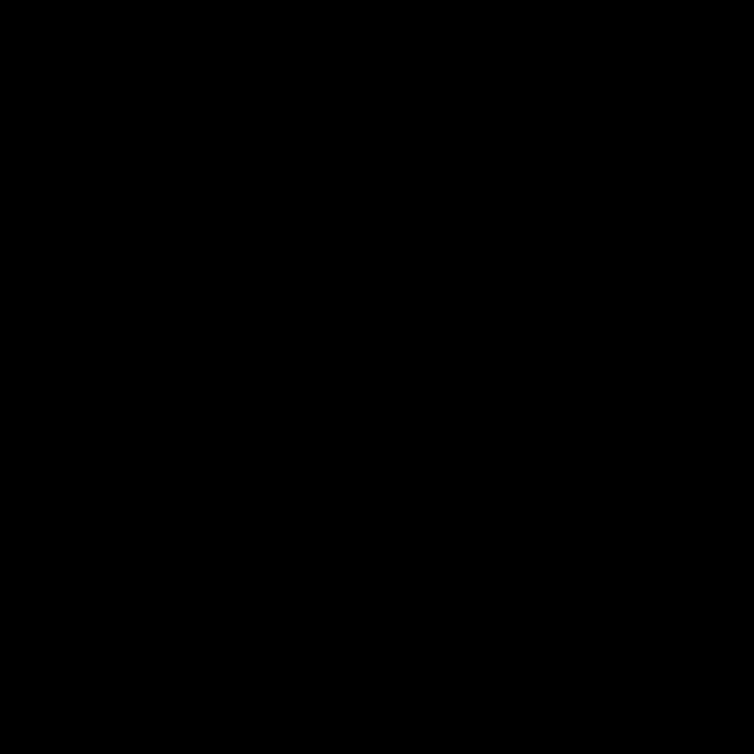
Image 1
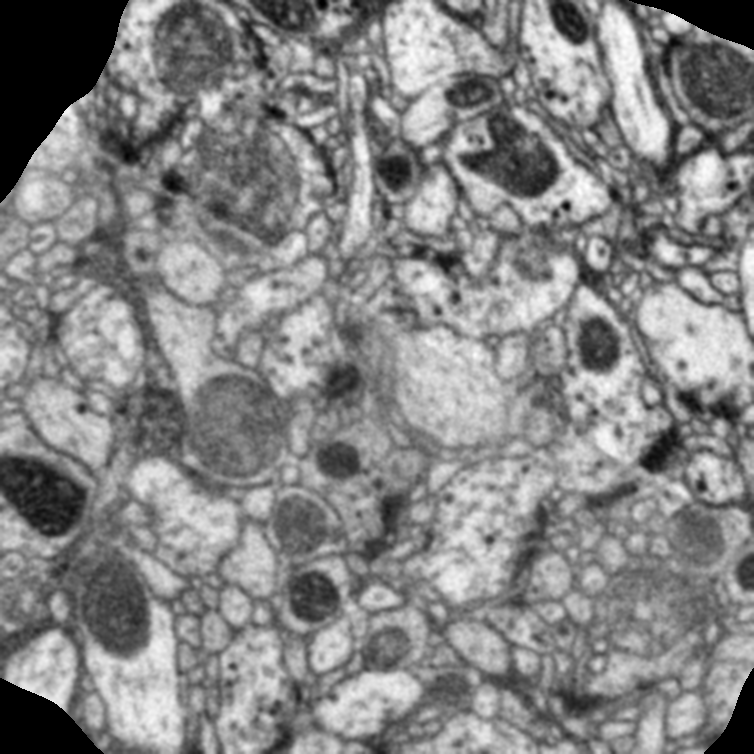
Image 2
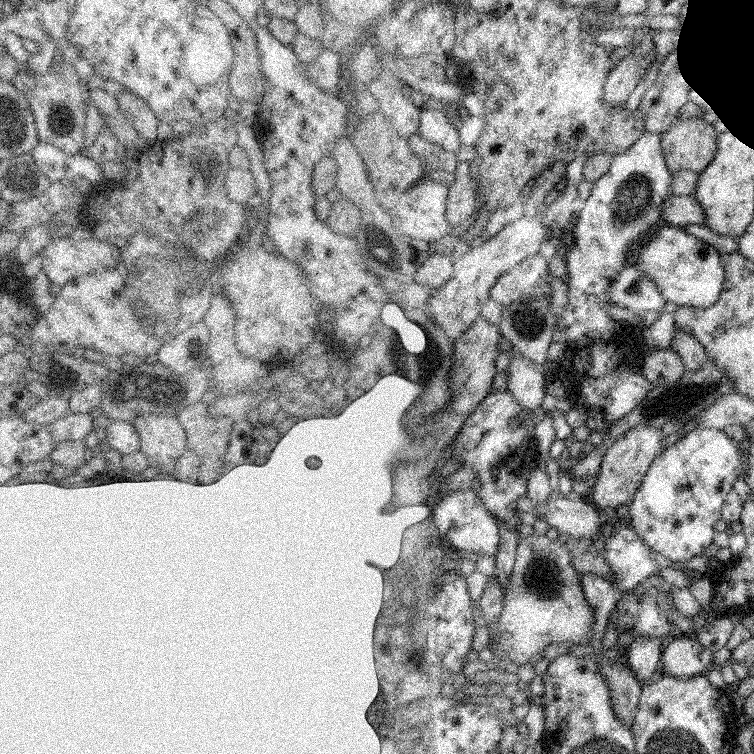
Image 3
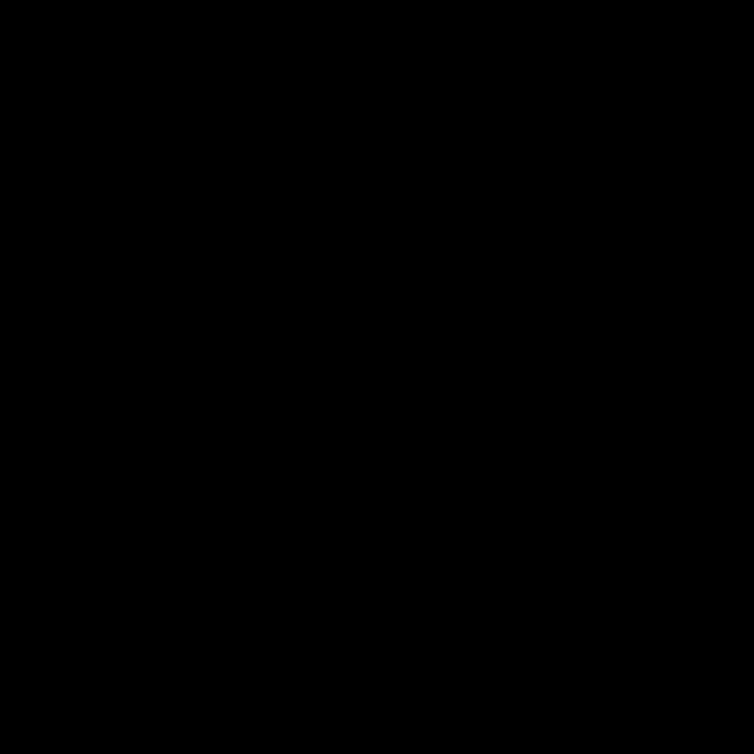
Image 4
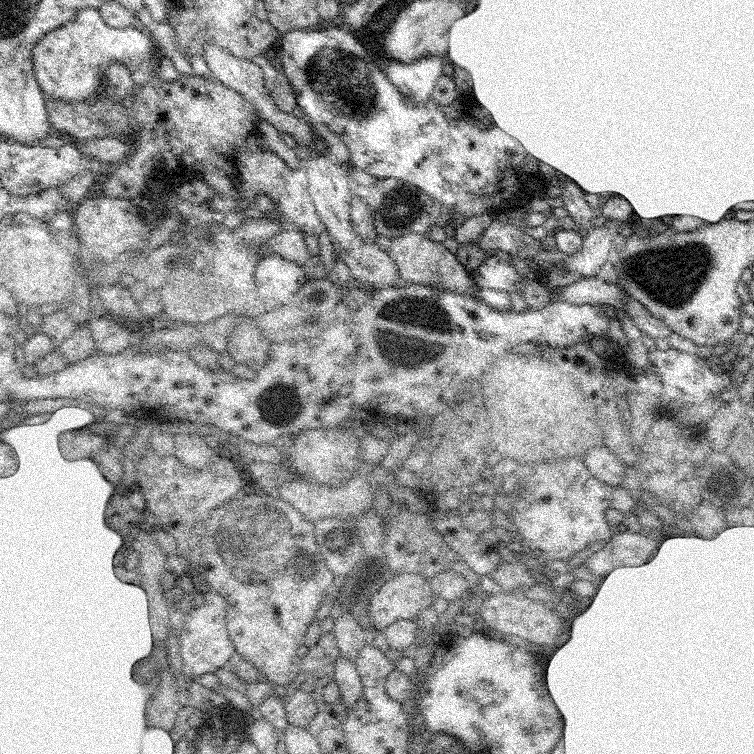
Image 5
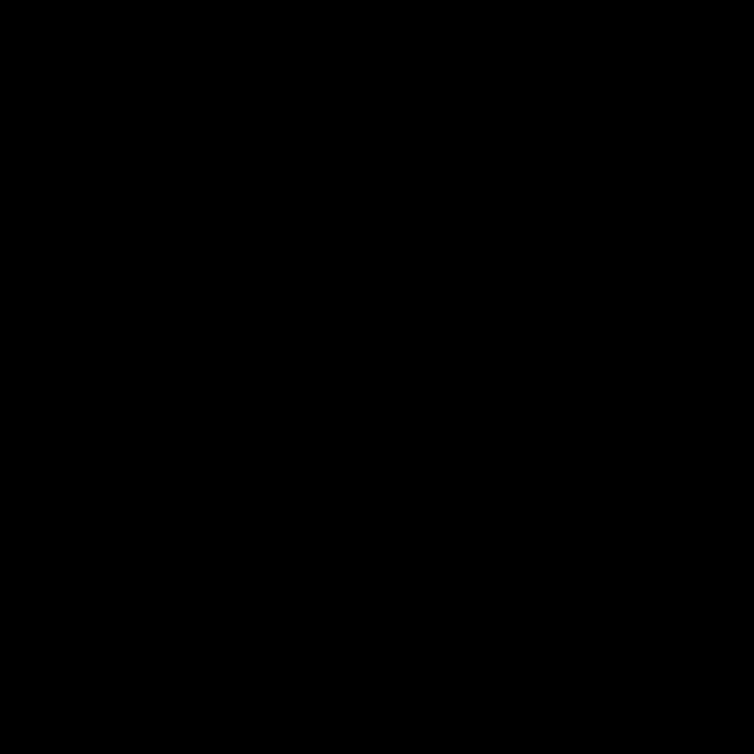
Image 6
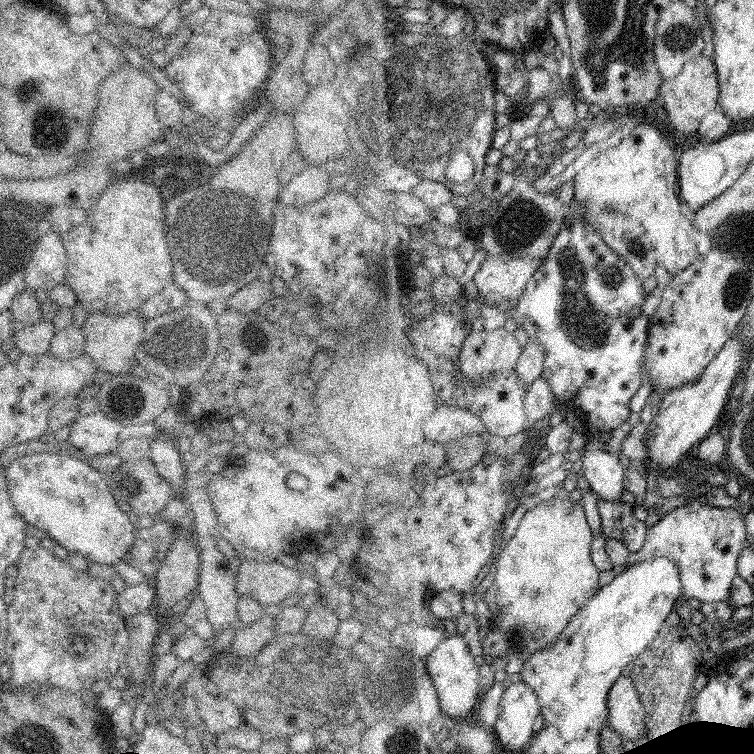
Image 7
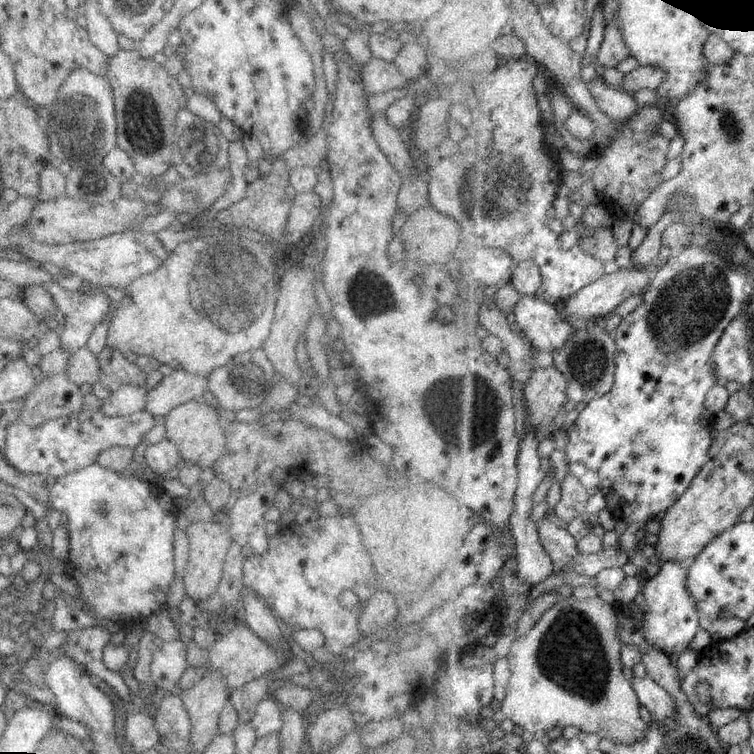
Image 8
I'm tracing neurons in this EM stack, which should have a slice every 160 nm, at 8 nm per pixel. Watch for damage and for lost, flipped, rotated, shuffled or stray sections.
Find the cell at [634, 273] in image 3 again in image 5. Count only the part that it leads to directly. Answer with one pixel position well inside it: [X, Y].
[416, 80]

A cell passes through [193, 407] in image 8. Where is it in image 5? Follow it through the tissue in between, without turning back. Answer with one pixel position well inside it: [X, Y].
[403, 597]

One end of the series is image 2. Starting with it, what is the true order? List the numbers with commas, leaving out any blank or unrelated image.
2, 7, 8, 5, 3

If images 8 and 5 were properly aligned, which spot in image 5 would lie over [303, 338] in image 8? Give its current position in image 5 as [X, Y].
[309, 478]

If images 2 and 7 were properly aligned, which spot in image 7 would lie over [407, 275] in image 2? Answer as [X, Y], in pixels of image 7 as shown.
[443, 285]

